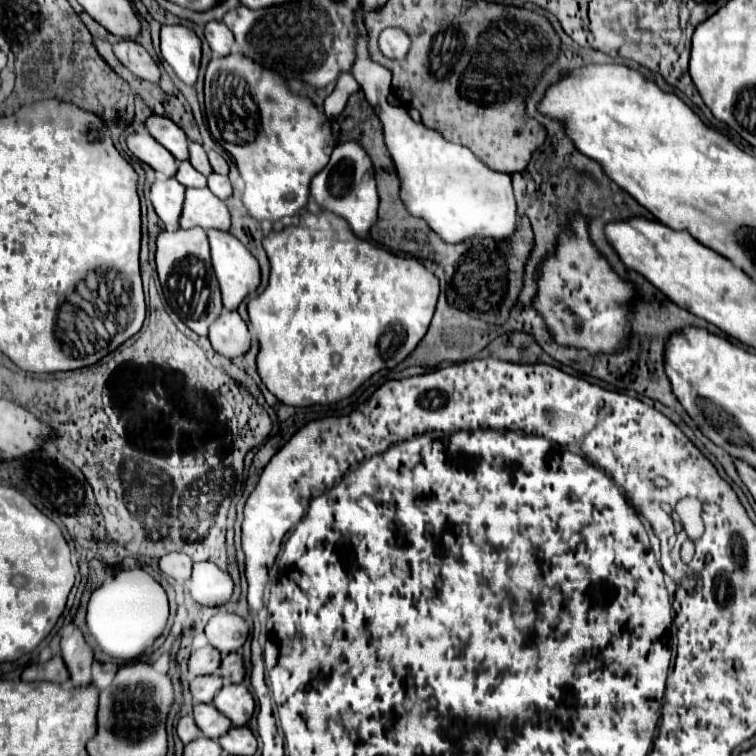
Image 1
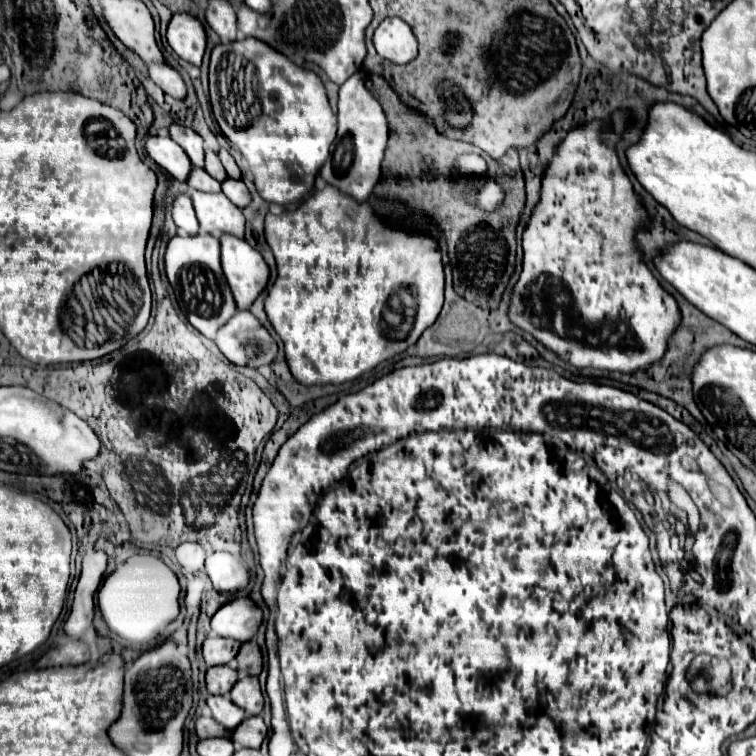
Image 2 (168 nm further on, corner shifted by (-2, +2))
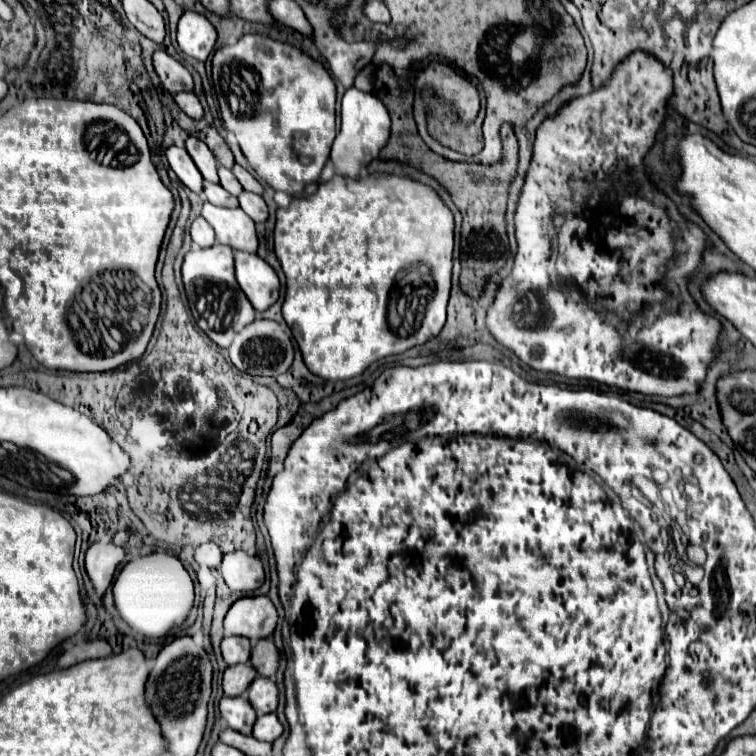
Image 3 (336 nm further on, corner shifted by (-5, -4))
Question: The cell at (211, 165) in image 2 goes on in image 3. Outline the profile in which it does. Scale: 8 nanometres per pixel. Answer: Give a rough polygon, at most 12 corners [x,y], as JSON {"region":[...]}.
{"region":[[219,166],[221,186],[239,196],[243,186],[231,170]]}

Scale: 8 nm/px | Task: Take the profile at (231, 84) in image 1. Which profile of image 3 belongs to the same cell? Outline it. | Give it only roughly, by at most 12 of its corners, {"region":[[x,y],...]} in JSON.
{"region":[[259,32],[213,56],[225,128],[299,196],[335,140],[319,60]]}

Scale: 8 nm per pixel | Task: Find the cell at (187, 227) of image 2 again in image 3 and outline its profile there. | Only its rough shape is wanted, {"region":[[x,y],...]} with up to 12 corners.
{"region":[[205,218],[191,224],[191,238],[197,246],[215,244],[215,232]]}

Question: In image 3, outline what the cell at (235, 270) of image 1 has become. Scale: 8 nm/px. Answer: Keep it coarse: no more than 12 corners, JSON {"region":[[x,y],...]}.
{"region":[[235,252],[235,276],[257,312],[279,300],[279,276]]}

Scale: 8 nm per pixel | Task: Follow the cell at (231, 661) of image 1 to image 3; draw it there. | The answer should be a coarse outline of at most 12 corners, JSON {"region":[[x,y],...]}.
{"region":[[263,638],[251,652],[259,676],[275,676],[279,650]]}

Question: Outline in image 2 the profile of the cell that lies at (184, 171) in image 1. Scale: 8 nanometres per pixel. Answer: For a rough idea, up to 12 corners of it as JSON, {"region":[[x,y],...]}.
{"region":[[192,168],[186,184],[202,192],[220,192],[220,182],[204,168]]}

